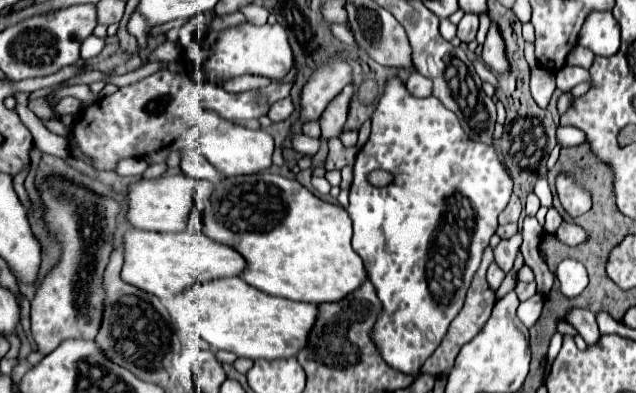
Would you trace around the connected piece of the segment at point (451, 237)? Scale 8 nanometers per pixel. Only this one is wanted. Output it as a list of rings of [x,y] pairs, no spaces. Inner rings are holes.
[[[388,77],[372,115],[372,133],[354,163],[354,185],[350,187],[348,215],[354,223],[352,247],[362,257],[366,275],[382,303],[370,331],[382,359],[396,371],[418,377],[424,361],[444,339],[452,319],[464,305],[466,291],[480,267],[482,253],[496,233],[498,215],[512,195],[512,179],[504,171],[494,147],[470,143],[458,127],[456,115],[436,97],[418,99],[408,93],[400,77]],[[384,169],[394,175],[388,187],[368,183],[368,173]]]

